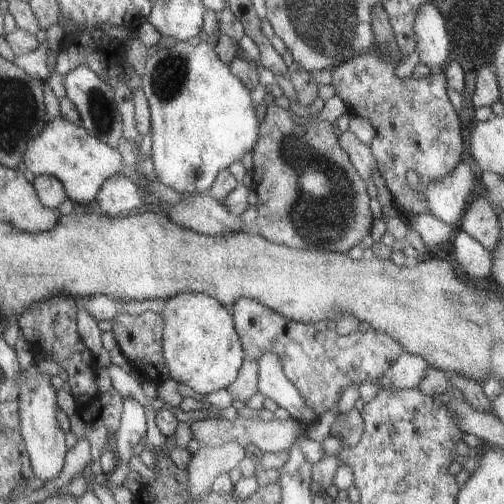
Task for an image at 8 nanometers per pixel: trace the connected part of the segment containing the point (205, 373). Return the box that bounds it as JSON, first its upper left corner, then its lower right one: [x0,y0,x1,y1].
[160,293,242,394]

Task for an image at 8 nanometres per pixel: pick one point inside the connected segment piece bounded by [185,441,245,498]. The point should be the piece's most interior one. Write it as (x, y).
(207, 462)

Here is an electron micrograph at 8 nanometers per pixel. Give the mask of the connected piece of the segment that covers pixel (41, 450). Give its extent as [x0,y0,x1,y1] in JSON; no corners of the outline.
[16,363,67,482]

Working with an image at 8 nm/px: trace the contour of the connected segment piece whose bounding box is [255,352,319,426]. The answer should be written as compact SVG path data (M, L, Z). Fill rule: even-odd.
M263 352L255 364L257 364L256 390L261 396L269 398L278 407L287 410L292 419L304 426L311 425L319 419L319 416L305 404L305 400L299 396L299 392L281 372L277 354Z

